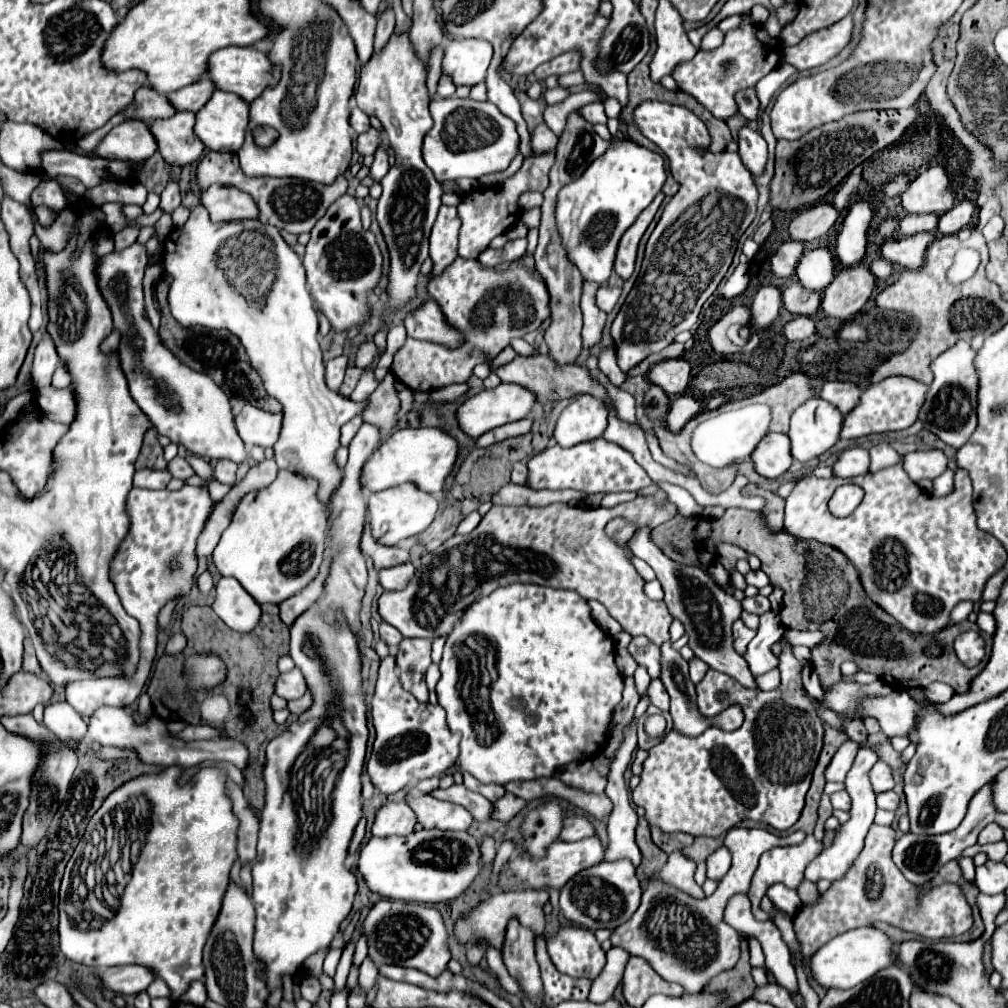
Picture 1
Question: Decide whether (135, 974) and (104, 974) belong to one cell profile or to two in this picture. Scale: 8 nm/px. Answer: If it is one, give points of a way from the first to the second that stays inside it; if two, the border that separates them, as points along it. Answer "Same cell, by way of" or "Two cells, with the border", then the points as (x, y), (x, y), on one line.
Same cell, by way of (120, 977)

